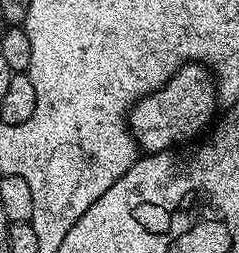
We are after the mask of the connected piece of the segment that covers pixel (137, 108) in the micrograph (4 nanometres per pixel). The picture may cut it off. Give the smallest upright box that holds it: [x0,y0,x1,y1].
[128,61,220,153]

